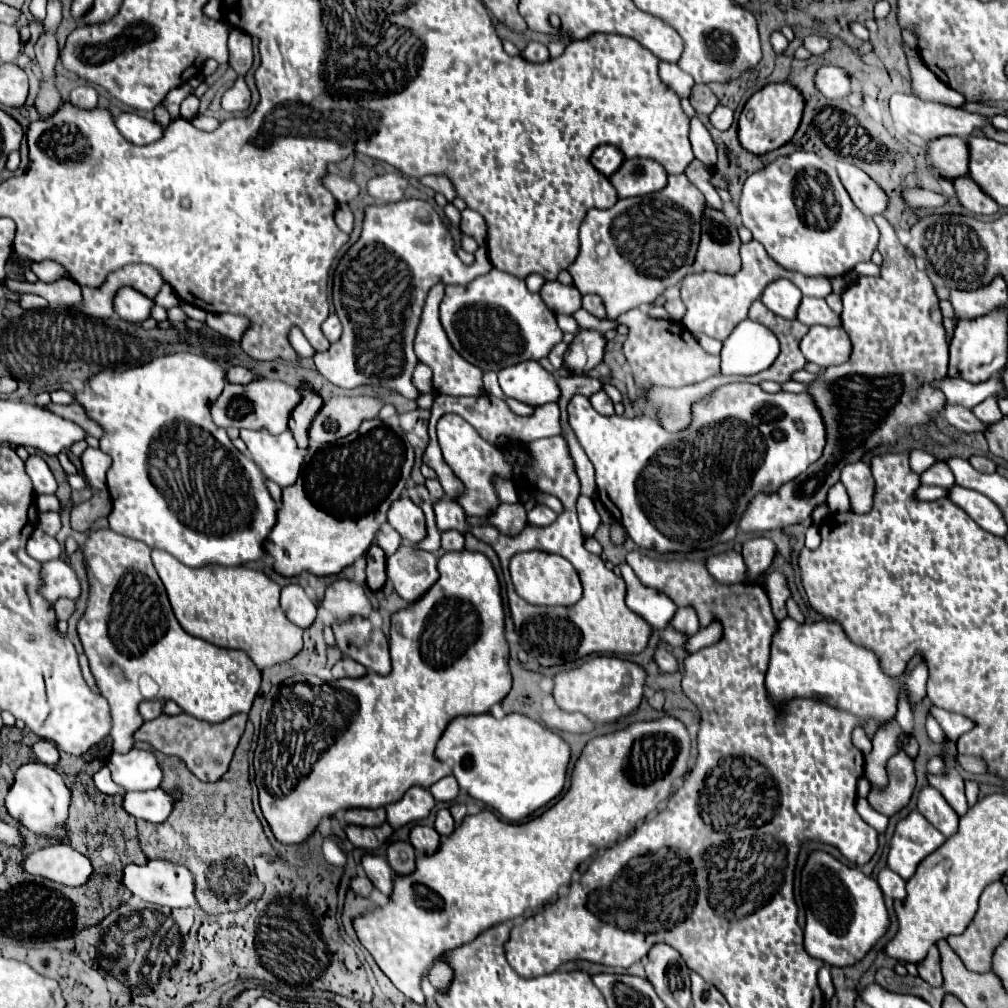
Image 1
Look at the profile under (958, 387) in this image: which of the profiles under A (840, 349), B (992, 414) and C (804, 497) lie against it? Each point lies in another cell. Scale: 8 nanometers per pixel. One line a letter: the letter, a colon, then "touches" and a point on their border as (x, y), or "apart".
A: apart
B: touches (983, 400)
C: touches (937, 388)

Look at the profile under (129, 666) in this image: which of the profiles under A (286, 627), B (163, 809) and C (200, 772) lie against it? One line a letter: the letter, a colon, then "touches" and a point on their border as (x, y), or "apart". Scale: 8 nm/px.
A: touches (185, 629)
B: apart
C: touches (213, 722)

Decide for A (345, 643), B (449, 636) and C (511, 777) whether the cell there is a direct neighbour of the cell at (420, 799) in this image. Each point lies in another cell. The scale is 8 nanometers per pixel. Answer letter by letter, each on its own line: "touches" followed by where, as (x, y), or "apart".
A: apart
B: touches (405, 792)
C: apart

